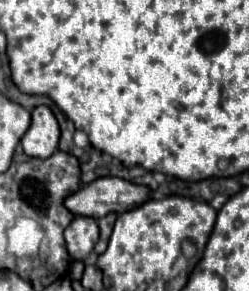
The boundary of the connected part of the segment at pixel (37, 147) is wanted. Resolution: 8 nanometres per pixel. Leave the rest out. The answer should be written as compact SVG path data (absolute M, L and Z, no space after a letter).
M37 106L31 112L31 126L21 140L21 146L27 156L49 158L57 150L59 136L61 132L53 112L47 106Z

